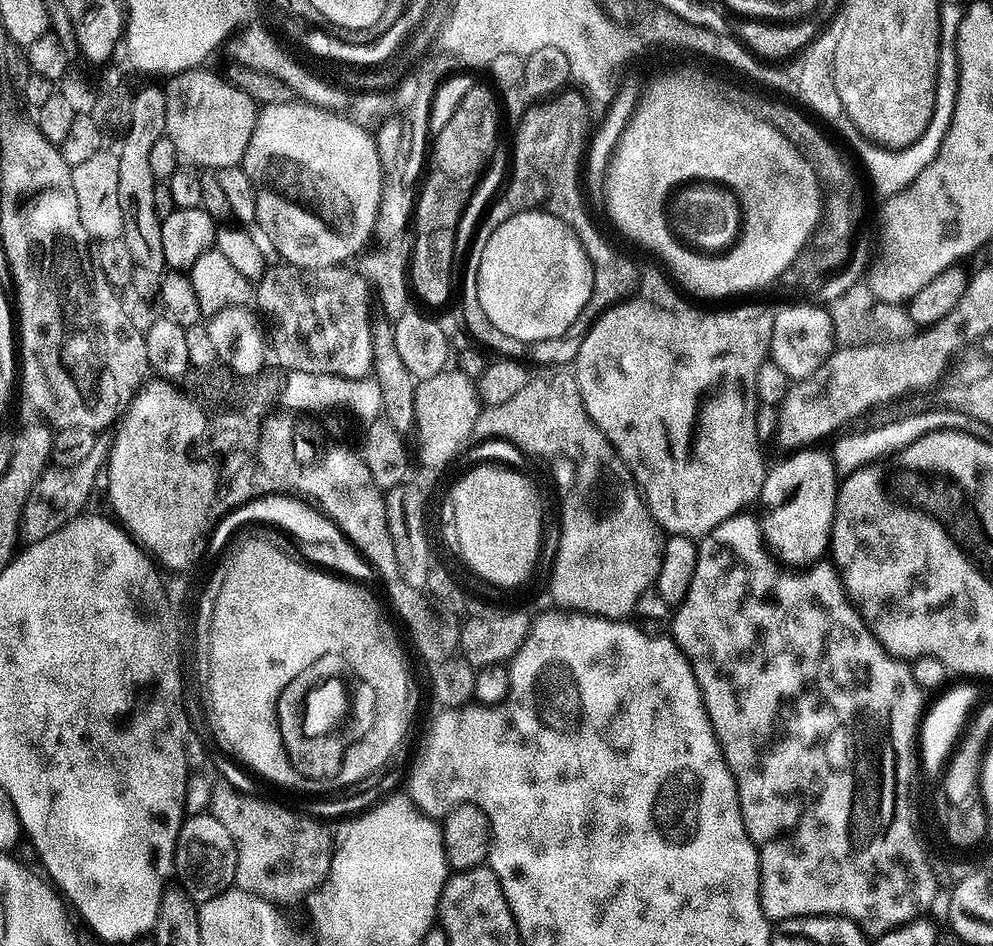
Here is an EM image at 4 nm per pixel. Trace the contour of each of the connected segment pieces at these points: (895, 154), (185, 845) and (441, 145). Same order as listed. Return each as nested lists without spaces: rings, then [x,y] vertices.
[[[941,3],[938,8],[939,48],[936,54],[936,105],[924,133],[905,148],[881,148],[880,145],[873,144],[870,140],[857,139],[857,154],[864,159],[869,174],[876,176],[876,180],[880,184],[886,183],[888,176],[904,176],[905,181],[914,179],[918,174],[922,174],[922,170],[926,170],[926,166],[930,166],[930,162],[936,157],[942,146],[942,138],[946,134],[949,122],[952,121],[954,102],[956,101],[956,87],[958,86],[956,35],[958,34],[961,11],[959,3],[957,5]]]
[[[204,810],[197,816],[189,815],[180,827],[176,843],[175,875],[180,876],[179,887],[197,906],[210,898],[222,894],[233,887],[238,870],[238,850],[234,838],[226,831],[226,826],[214,818],[211,811]]]
[[[476,82],[462,98],[462,102],[458,103],[450,122],[435,133],[436,145],[431,145],[430,156],[434,164],[436,159],[435,167],[448,176],[475,177],[475,172],[479,173],[485,167],[484,161],[491,158],[492,151],[496,148],[496,131],[500,128],[500,118],[502,122],[502,108],[499,103],[496,105],[497,93],[491,87],[488,88],[483,88],[482,83]]]

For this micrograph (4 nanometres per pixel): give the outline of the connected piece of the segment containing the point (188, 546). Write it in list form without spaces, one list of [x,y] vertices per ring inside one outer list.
[[[159,378],[152,382],[145,383],[137,391],[119,421],[120,429],[112,440],[112,451],[108,453],[106,465],[106,500],[109,505],[112,503],[116,511],[115,519],[131,533],[137,544],[147,549],[161,565],[164,563],[165,569],[182,570],[192,560],[192,551],[208,520],[208,511],[213,511],[218,486],[212,483],[208,468],[204,468],[203,464],[192,463],[187,457],[188,440],[206,432],[202,410],[187,391],[180,389],[179,392],[175,383]]]

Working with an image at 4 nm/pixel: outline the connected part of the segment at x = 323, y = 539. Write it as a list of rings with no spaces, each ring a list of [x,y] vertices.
[[[280,493],[263,495],[240,505],[234,510],[234,514],[240,518],[249,514],[248,520],[252,524],[276,526],[296,538],[300,543],[306,546],[315,546],[312,550],[312,556],[317,562],[314,562],[327,571],[354,582],[373,579],[374,570],[371,564],[356,551],[352,543],[340,532],[339,527],[313,503],[301,497]]]

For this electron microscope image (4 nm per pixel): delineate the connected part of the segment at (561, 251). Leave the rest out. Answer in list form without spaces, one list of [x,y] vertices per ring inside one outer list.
[[[543,210],[514,214],[494,230],[477,272],[478,299],[499,330],[525,344],[571,333],[574,318],[590,302],[592,263],[575,232]]]

